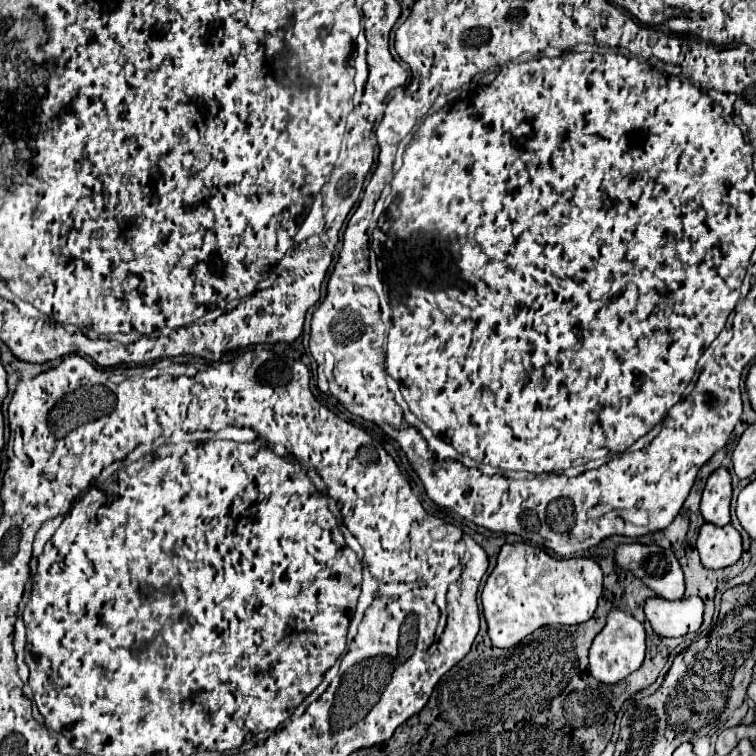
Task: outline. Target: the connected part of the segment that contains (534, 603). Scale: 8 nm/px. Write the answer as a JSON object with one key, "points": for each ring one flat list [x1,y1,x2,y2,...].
{"points":[[521,541,506,543,481,593,493,645,511,649,545,625,577,625,593,617,603,593,603,573,593,559,555,559,543,548]]}

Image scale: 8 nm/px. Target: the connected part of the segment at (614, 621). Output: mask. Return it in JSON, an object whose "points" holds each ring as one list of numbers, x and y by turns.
{"points":[[613,609,613,611,609,611,605,627,595,637,595,641,589,649,591,675,603,683,617,683,623,677,631,675,631,671,641,667,643,655,645,655,645,627,643,627,643,623,637,621,631,613]]}

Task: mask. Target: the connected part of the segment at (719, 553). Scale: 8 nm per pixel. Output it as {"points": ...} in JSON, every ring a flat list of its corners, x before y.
{"points":[[705,523,697,539,697,551,707,569,729,567,741,557,741,535,731,523,725,527]]}

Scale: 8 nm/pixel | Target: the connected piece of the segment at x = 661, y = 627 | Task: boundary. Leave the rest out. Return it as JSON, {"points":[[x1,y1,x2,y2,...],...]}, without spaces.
{"points":[[653,597,645,603,645,615,651,627,663,637,683,637,687,633,699,631,703,623,703,611,705,603,701,597,689,597,679,601]]}

